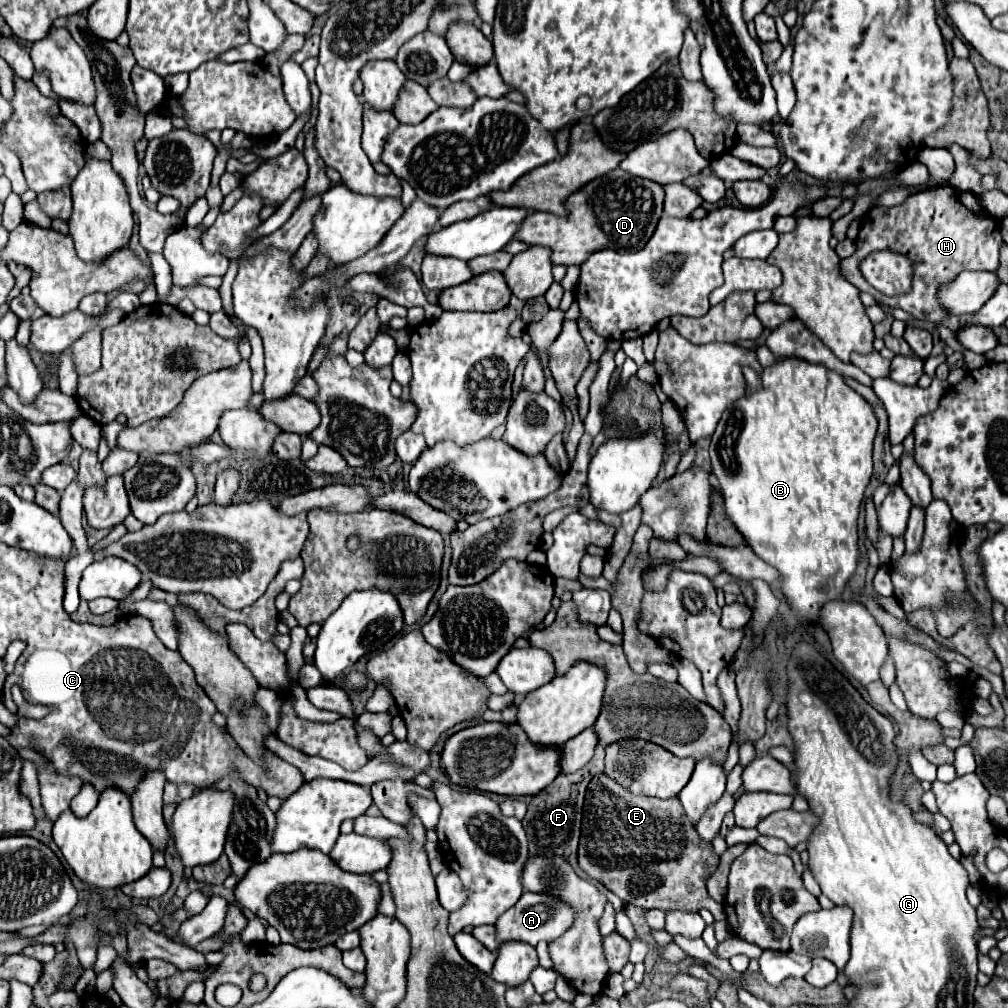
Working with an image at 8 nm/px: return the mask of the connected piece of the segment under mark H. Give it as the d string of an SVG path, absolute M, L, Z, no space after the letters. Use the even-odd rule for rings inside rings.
M942 184L912 194L902 206L868 210L862 220L858 238L854 240L856 252L840 262L840 272L858 290L872 294L878 304L902 308L922 322L940 324L950 314L948 310L944 310L944 306L940 306L940 300L936 298L938 288L952 282L952 278L956 278L962 270L998 270L1002 242L1004 240L1000 238L1000 220L984 210L976 194ZM884 248L912 256L916 274L912 290L908 294L888 298L872 288L860 274L858 264L864 260L864 256Z

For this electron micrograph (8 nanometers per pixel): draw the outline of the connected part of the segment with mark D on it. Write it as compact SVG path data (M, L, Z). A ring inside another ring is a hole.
M620 168L608 172L582 186L566 200L570 216L560 218L550 212L532 212L516 238L530 246L546 246L552 250L552 262L562 266L580 266L596 250L612 248L620 254L638 252L648 244L656 230L656 222L664 208L664 186L646 178L632 176Z

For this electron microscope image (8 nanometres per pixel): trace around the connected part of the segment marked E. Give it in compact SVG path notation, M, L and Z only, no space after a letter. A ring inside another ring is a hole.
M606 774L594 776L586 790L578 864L590 878L602 882L626 904L634 904L644 910L678 908L678 910L698 912L706 908L712 912L716 920L724 920L724 910L722 910L724 906L716 904L716 900L712 900L706 890L706 880L716 872L718 858L714 856L712 846L702 842L696 828L686 820L678 798L660 800L648 796L632 796L628 790L624 790Z

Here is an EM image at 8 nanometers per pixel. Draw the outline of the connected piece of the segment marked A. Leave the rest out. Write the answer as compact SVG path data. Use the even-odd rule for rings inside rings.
M524 892L520 900L506 910L498 920L496 920L496 944L506 944L506 942L526 942L530 946L536 946L538 942L552 942L556 940L564 930L570 928L572 924L572 908L568 908L564 902L544 896L544 894L530 894Z

